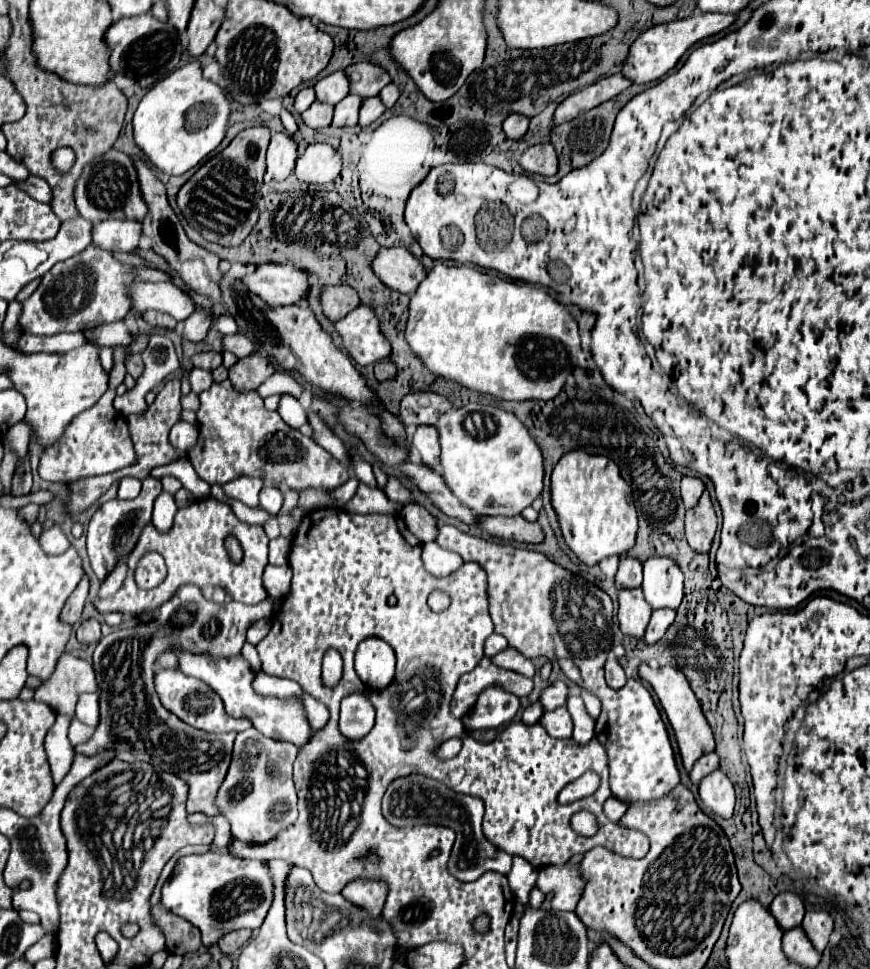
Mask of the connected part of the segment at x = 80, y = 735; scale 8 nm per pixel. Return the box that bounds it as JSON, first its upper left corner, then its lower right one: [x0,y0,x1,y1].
[68,718,94,746]

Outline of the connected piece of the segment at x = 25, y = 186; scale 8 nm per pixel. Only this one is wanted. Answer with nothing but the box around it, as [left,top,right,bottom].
[14,176,52,204]

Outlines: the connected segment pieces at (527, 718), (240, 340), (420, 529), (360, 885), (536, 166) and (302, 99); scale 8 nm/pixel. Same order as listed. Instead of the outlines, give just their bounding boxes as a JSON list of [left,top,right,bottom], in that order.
[[522,702,542,724],[222,332,254,358],[404,504,436,542],[340,880,388,916],[520,144,558,176],[294,88,316,114]]

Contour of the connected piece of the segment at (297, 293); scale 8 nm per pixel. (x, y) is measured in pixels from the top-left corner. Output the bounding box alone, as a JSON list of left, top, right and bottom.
[242,262,308,306]

